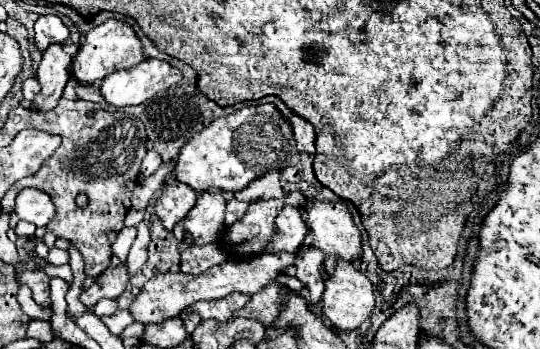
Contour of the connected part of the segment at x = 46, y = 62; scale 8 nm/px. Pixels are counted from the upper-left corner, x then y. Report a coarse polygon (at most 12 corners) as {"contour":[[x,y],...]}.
{"contour":[[62,45],[42,53],[36,73],[42,91],[32,109],[50,111],[58,105],[70,77],[72,57]]}

